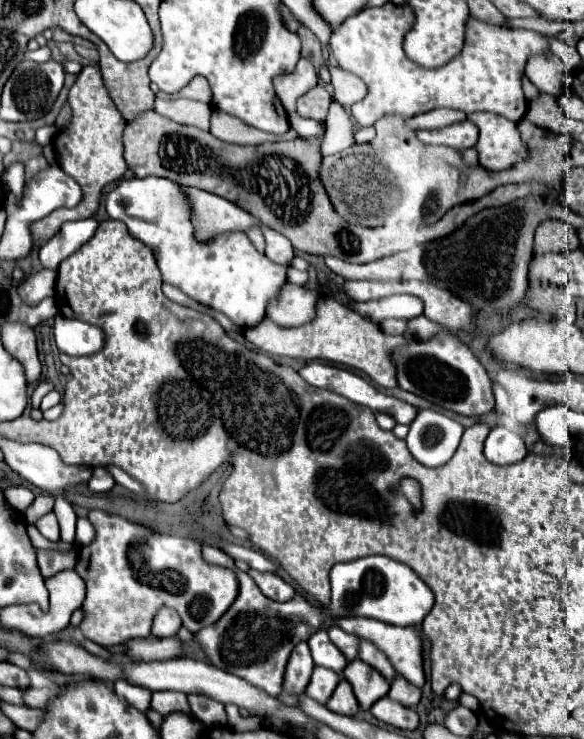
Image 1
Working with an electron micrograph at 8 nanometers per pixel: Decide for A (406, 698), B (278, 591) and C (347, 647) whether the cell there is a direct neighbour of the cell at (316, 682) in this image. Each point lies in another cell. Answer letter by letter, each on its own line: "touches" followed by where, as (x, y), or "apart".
A: apart
B: apart
C: apart

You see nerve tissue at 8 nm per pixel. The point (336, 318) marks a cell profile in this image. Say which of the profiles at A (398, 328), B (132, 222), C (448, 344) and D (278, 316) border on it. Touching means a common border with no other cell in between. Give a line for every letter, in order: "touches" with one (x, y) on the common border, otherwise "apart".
A: touches (389, 332)
B: touches (256, 325)
C: touches (393, 362)
D: touches (298, 325)

